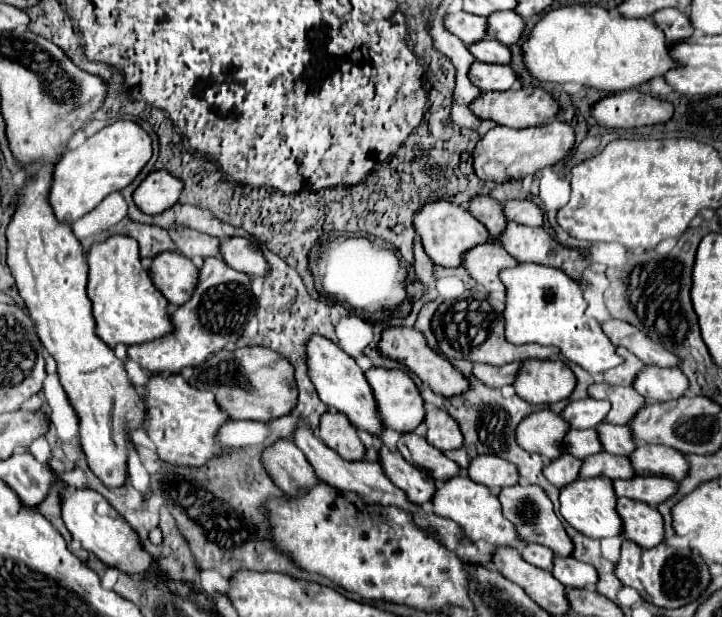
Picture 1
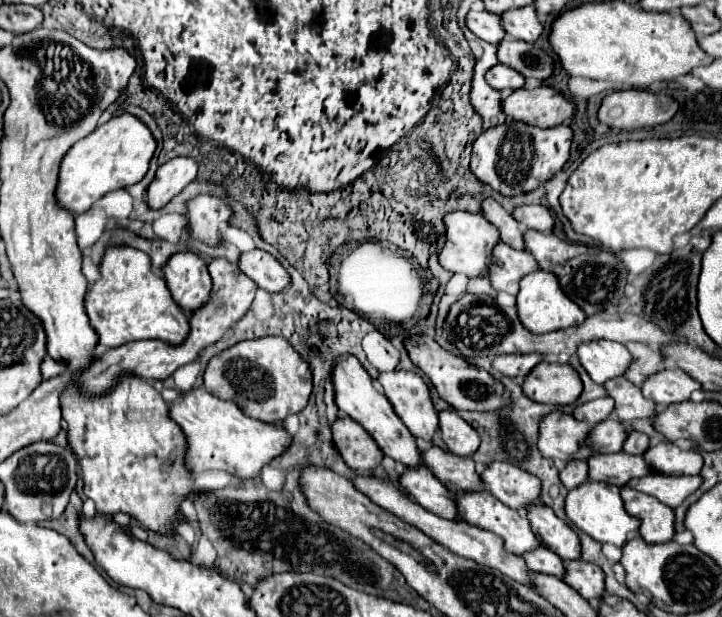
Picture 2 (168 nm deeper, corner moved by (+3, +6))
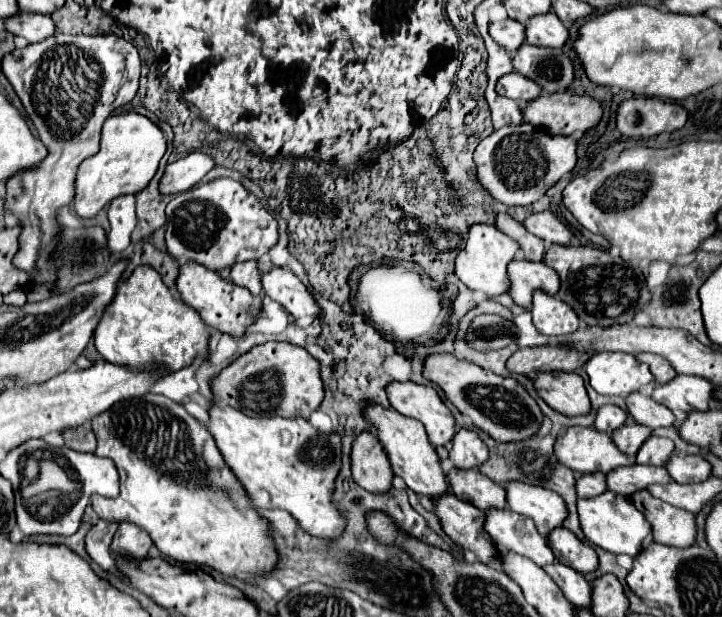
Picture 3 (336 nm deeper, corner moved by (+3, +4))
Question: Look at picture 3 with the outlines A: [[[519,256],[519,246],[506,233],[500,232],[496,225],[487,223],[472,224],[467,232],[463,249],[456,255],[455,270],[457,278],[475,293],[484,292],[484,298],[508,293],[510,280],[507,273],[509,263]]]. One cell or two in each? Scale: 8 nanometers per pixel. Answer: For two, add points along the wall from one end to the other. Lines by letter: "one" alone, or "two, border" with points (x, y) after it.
A: one

